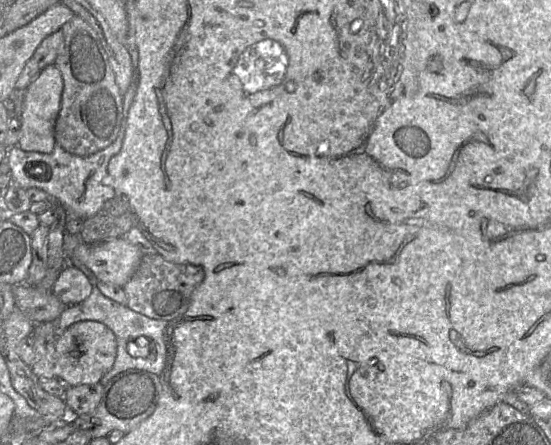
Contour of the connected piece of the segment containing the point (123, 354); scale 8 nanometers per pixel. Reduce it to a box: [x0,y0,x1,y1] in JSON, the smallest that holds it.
[56,233,169,386]

